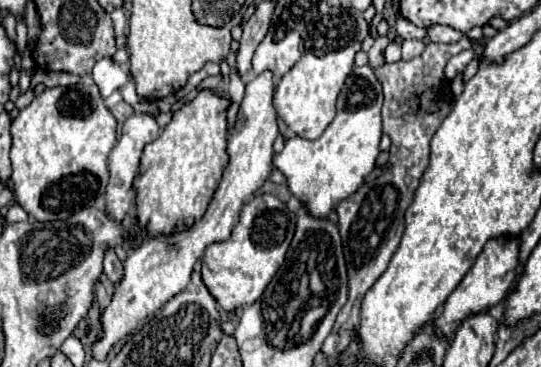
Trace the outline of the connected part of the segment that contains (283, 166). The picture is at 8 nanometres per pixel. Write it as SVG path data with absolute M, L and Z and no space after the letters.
M353 66L337 98L337 114L317 140L291 136L281 154L273 158L275 168L287 176L287 184L313 216L327 216L341 200L357 192L365 176L375 168L381 140L381 84L371 66Z

